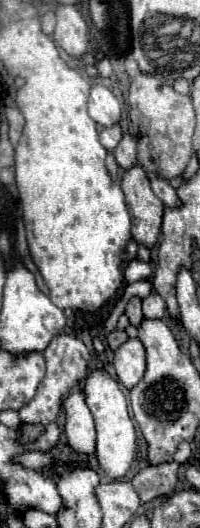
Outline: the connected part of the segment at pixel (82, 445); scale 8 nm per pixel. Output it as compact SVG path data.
M82 390L72 392L64 400L66 412L66 438L68 444L82 454L94 454L96 450L96 432L94 432L94 418L90 408L86 406L86 396Z

